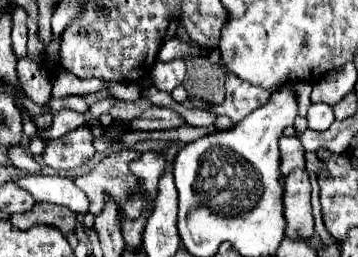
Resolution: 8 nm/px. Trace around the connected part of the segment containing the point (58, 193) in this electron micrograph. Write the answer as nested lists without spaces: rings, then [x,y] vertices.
[[[22,176],[16,180],[20,188],[28,190],[36,202],[50,202],[70,208],[74,214],[88,214],[88,198],[84,192],[70,180],[62,176],[34,176],[34,186],[26,186],[28,178]]]

